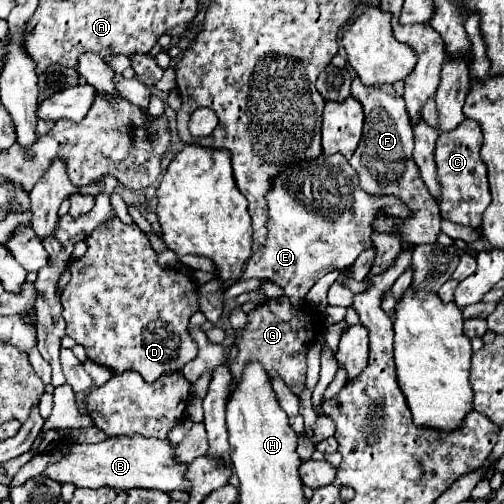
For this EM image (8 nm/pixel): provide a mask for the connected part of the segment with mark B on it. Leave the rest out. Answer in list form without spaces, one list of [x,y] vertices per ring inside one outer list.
[[[120,435],[108,437],[106,441],[94,445],[72,443],[68,451],[62,453],[60,461],[44,469],[42,475],[58,483],[72,483],[76,487],[114,487],[114,489],[156,489],[156,491],[186,491],[188,481],[184,479],[186,465],[176,463],[172,445],[164,439],[142,437],[142,435]]]

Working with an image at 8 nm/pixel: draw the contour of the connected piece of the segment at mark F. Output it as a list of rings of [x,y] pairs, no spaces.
[[[360,79],[352,81],[352,97],[362,103],[366,123],[364,123],[364,135],[358,143],[356,153],[350,159],[350,165],[356,169],[360,177],[360,187],[376,197],[382,195],[394,195],[398,197],[408,209],[410,217],[388,217],[388,219],[374,219],[372,229],[376,233],[396,233],[400,241],[408,247],[416,247],[422,243],[436,243],[436,237],[440,233],[440,209],[436,207],[436,199],[430,195],[428,187],[424,187],[424,181],[420,179],[420,171],[412,159],[414,149],[414,137],[412,137],[412,125],[410,117],[404,107],[404,99],[398,95],[390,95],[386,87],[364,87]]]

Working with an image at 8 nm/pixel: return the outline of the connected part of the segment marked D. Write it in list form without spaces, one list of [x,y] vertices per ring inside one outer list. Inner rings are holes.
[[[118,217],[96,227],[86,241],[88,251],[70,267],[72,277],[60,291],[66,335],[86,349],[90,361],[114,373],[136,371],[146,383],[152,383],[162,375],[180,371],[198,353],[198,345],[188,333],[190,315],[198,311],[198,285],[180,271],[158,267],[148,237],[138,227],[122,223]]]

